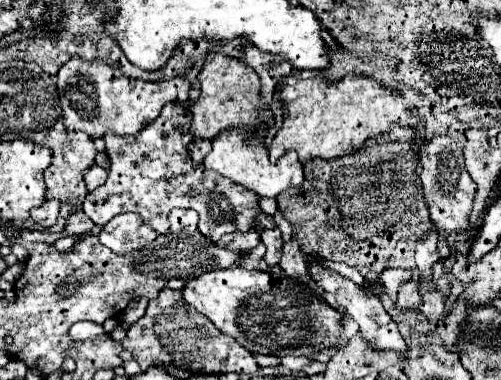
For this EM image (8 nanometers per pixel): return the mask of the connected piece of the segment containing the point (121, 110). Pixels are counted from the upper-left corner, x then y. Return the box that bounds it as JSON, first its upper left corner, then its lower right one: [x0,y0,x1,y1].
[57,56,189,140]

